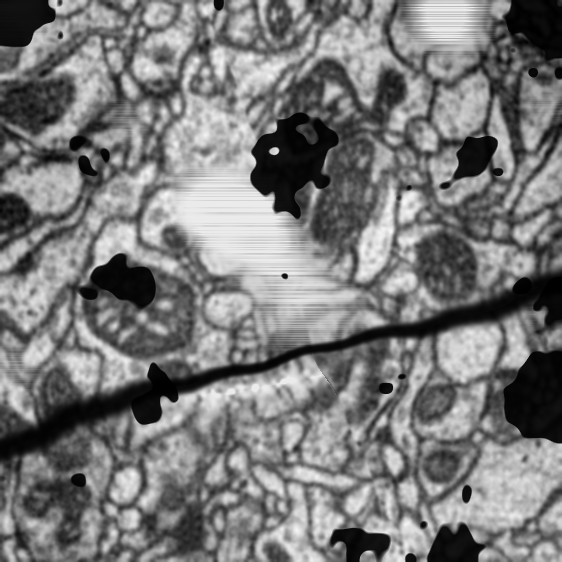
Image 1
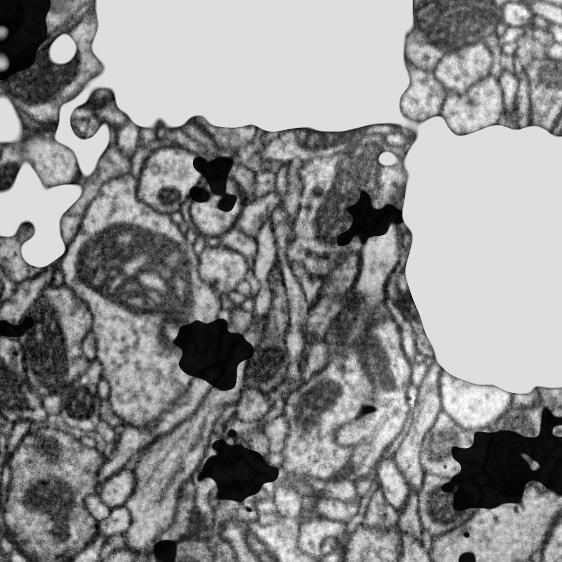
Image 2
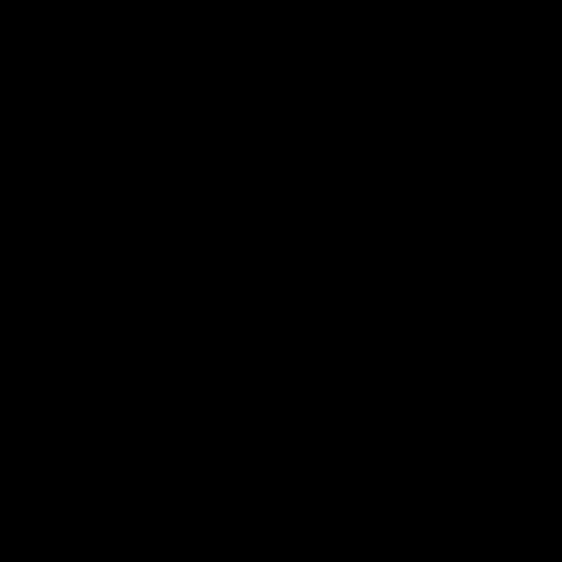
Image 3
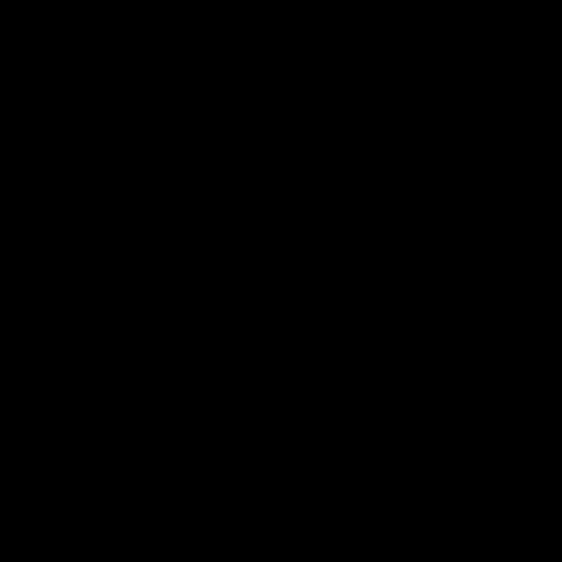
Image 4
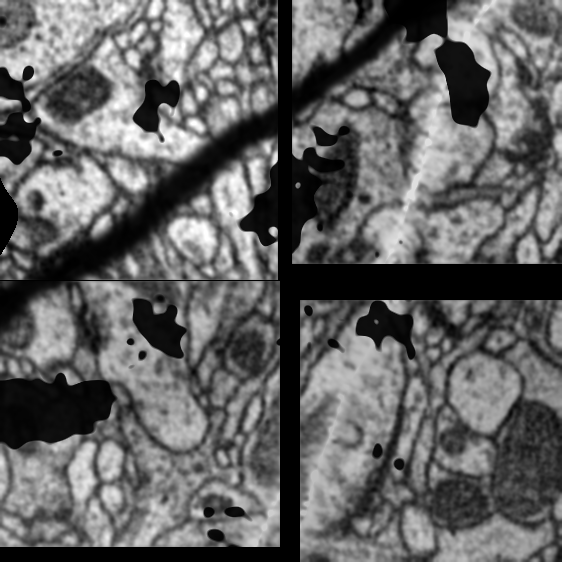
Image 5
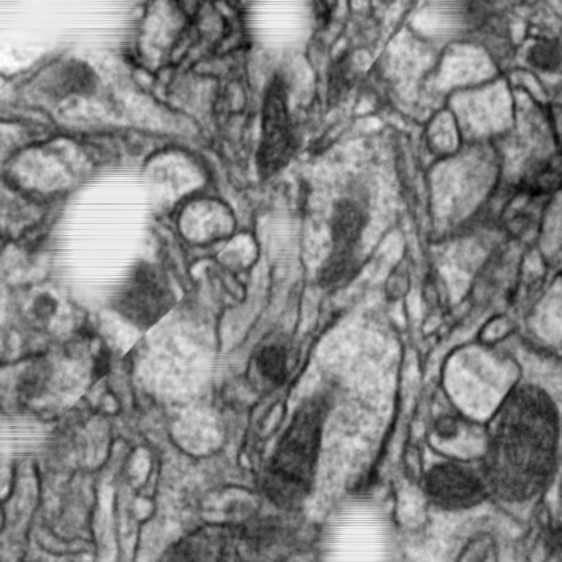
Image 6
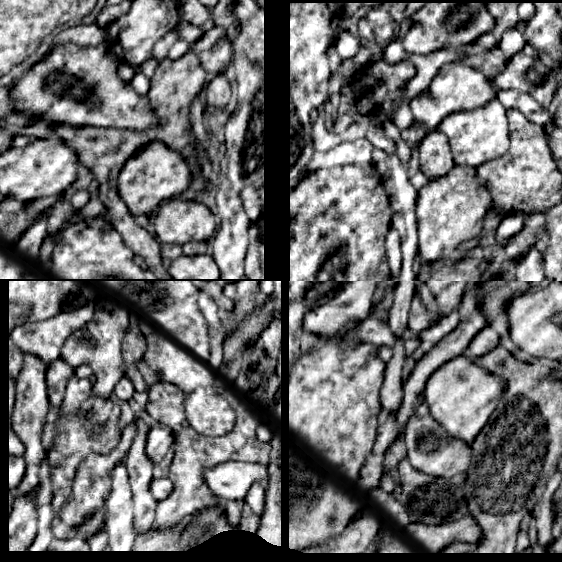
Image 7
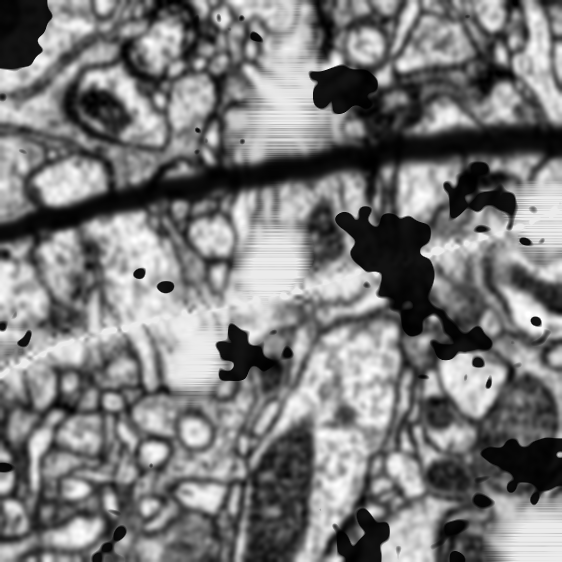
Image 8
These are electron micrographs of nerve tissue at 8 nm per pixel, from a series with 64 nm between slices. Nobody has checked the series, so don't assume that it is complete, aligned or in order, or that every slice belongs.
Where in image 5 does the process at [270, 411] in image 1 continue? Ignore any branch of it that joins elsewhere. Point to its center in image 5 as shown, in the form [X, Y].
[225, 386]

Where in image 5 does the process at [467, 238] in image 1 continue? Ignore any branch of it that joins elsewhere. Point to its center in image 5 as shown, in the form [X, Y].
[453, 236]

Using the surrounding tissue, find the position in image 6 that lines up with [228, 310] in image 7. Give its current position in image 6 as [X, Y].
[239, 298]

